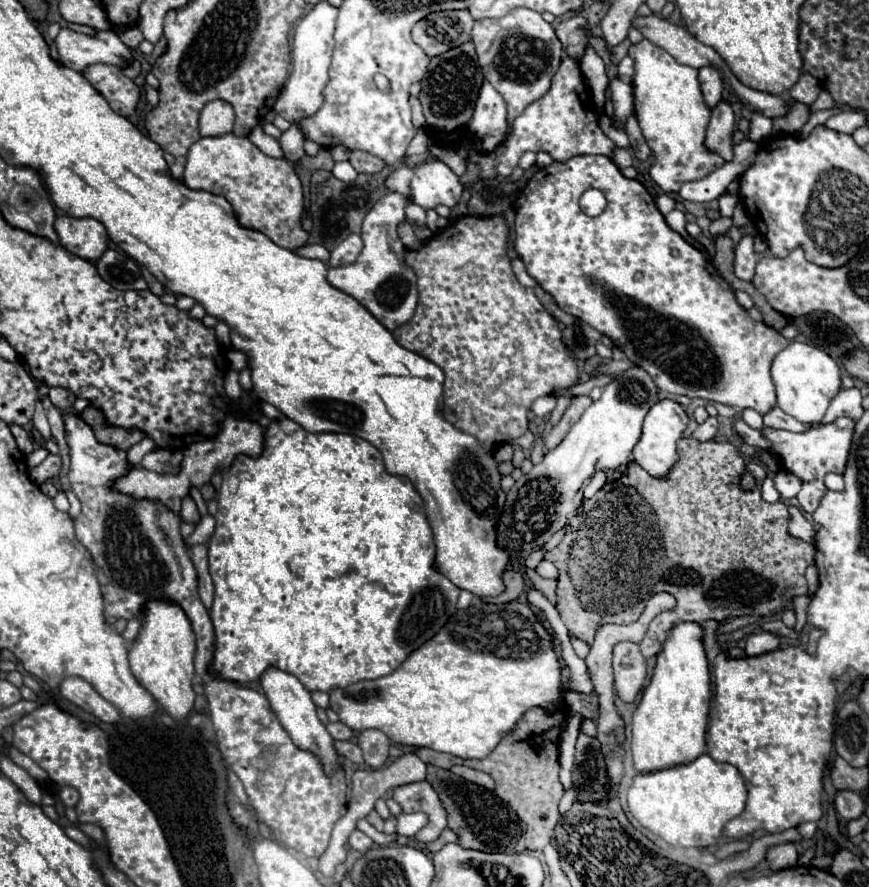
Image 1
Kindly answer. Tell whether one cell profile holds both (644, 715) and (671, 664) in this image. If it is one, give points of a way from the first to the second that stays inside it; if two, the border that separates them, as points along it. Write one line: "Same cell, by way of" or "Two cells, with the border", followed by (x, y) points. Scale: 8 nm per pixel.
Same cell, by way of (661, 705), (673, 681)

